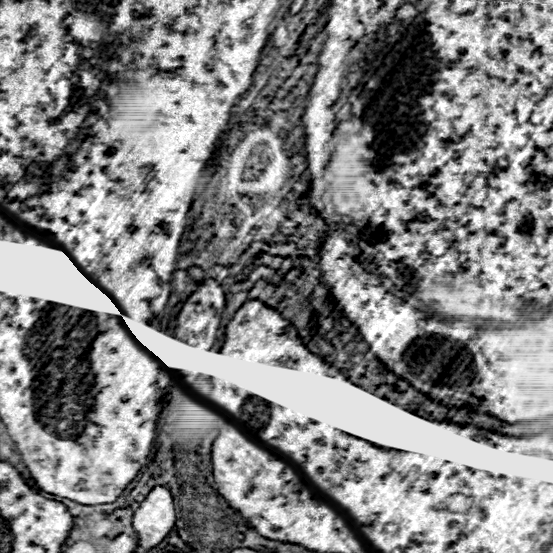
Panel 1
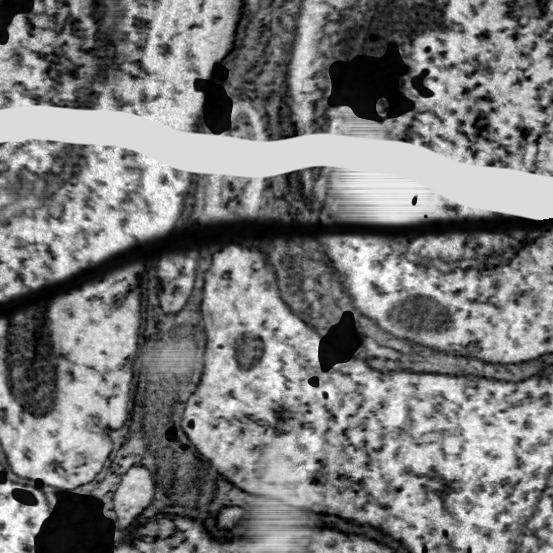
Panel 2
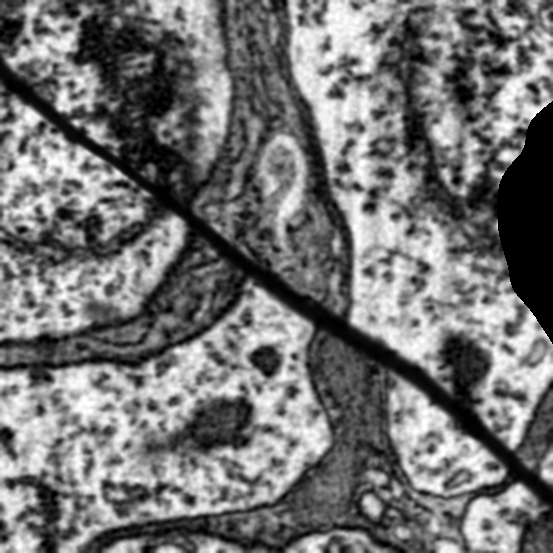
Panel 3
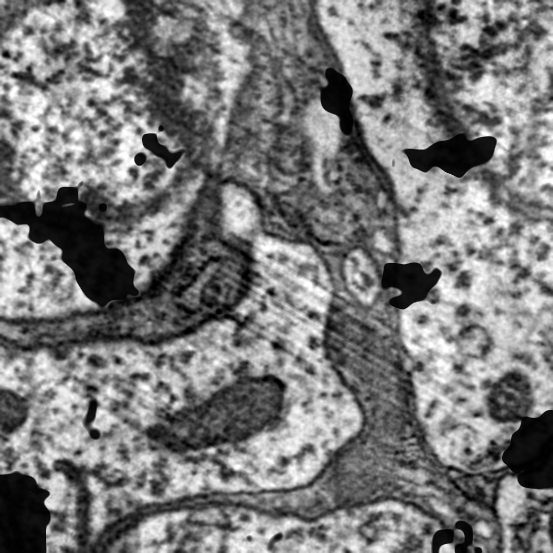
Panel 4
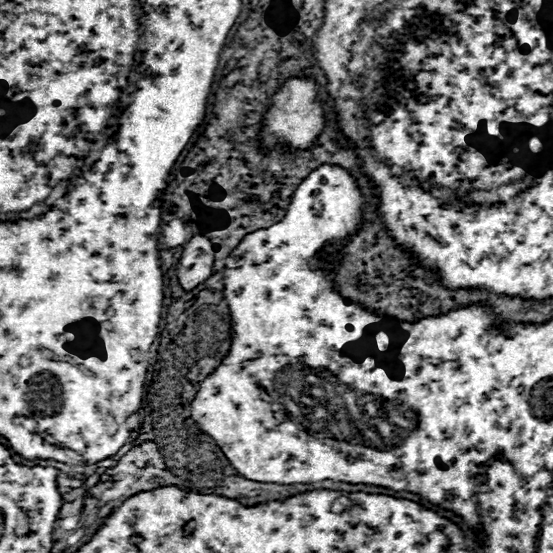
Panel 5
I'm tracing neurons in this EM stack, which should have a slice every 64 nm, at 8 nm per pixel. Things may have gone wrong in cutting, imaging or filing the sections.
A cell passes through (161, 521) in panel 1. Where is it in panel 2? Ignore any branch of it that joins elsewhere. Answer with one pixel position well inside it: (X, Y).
(136, 489)

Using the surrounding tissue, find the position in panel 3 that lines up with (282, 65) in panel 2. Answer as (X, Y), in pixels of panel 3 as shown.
(245, 98)

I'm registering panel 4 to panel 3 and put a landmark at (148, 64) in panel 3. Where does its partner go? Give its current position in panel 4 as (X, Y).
(182, 30)

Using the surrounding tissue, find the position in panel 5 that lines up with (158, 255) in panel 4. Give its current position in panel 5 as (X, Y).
(396, 245)

